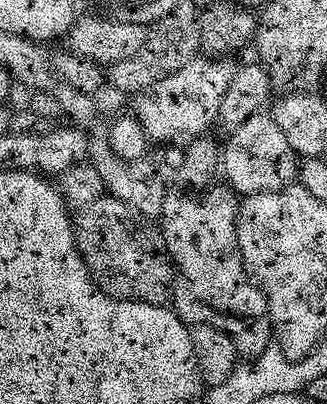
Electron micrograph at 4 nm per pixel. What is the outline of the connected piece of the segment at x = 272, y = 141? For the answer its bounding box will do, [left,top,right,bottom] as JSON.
[221,113,297,196]

